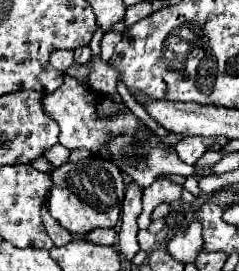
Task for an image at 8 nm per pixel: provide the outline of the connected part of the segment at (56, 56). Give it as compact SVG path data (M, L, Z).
M55 50L51 54L51 64L59 70L65 72L73 64L73 50Z

